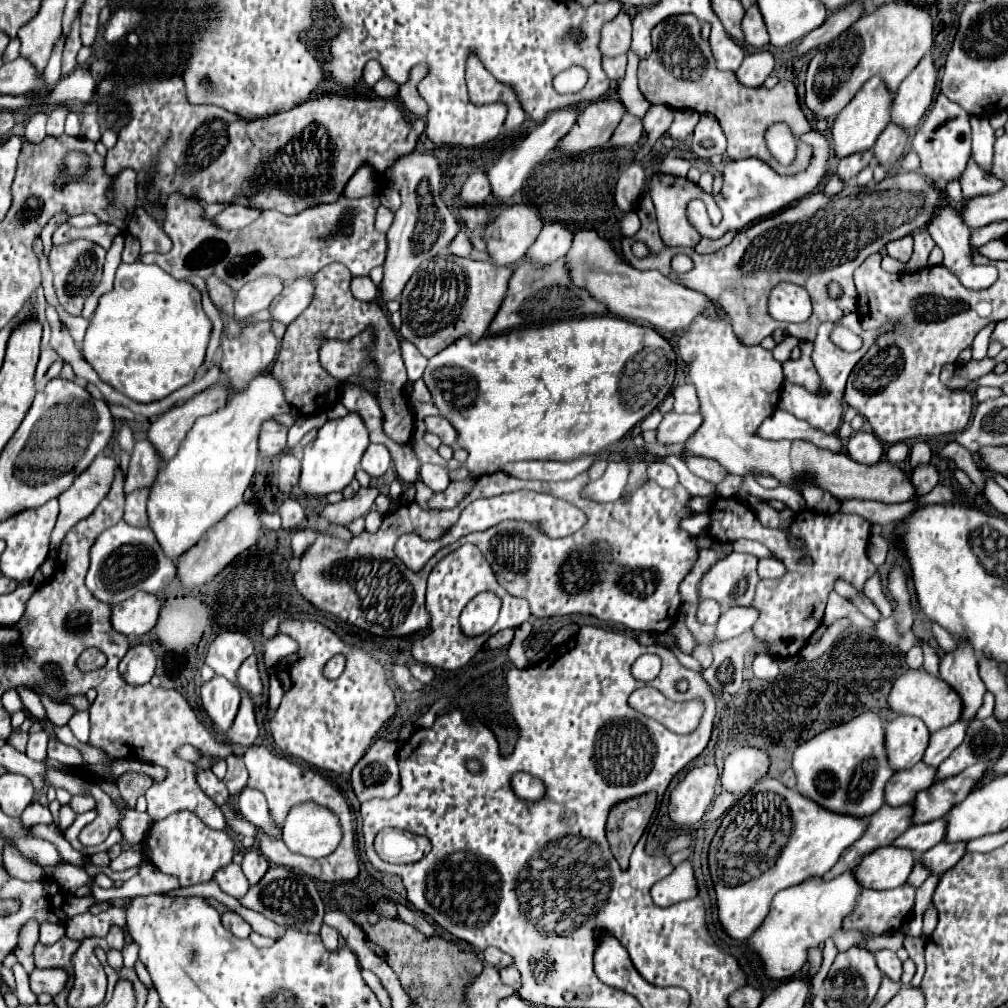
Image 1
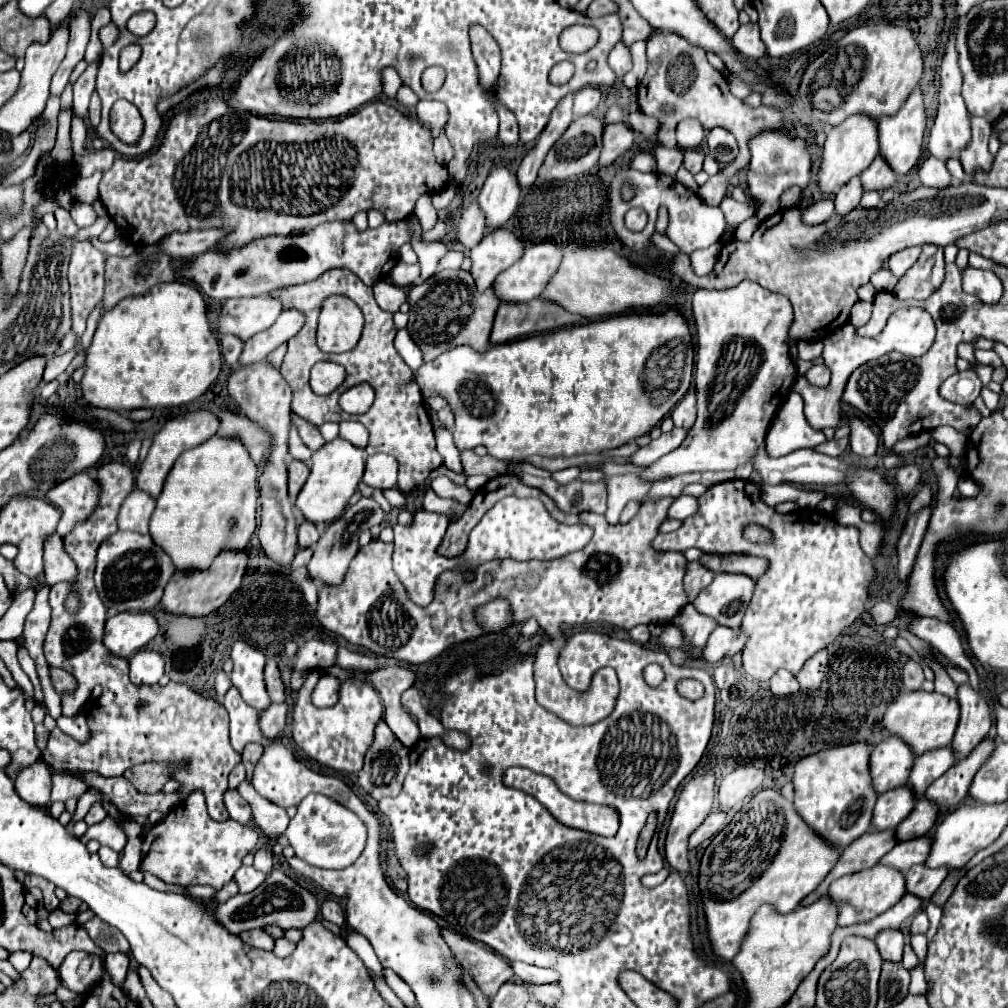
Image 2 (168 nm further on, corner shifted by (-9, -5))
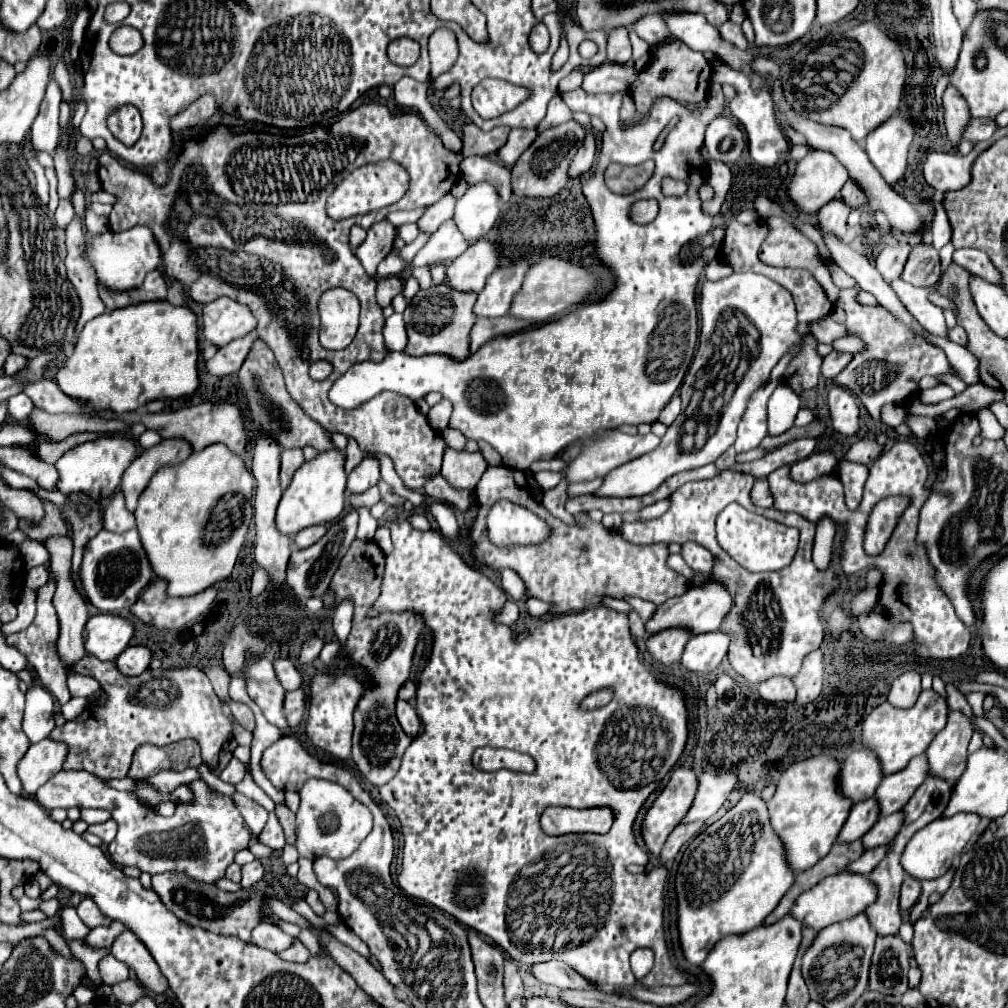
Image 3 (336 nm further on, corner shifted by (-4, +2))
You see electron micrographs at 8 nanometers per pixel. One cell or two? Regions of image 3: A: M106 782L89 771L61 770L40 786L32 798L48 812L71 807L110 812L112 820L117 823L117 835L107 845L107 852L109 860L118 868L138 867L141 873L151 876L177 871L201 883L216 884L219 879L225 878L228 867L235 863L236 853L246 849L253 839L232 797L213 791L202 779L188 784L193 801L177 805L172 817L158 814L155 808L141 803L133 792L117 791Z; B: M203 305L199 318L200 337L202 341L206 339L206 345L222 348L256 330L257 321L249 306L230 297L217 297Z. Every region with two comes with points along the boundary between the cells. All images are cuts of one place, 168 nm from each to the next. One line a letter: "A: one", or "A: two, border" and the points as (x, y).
A: one
B: one

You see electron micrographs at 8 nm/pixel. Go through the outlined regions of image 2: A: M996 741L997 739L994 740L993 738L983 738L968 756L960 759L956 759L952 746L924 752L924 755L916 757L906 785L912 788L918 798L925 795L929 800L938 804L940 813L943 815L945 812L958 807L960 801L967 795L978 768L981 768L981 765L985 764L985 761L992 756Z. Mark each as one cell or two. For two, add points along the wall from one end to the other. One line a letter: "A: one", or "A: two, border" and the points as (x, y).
A: two, border (956, 759), (926, 788), (925, 794)

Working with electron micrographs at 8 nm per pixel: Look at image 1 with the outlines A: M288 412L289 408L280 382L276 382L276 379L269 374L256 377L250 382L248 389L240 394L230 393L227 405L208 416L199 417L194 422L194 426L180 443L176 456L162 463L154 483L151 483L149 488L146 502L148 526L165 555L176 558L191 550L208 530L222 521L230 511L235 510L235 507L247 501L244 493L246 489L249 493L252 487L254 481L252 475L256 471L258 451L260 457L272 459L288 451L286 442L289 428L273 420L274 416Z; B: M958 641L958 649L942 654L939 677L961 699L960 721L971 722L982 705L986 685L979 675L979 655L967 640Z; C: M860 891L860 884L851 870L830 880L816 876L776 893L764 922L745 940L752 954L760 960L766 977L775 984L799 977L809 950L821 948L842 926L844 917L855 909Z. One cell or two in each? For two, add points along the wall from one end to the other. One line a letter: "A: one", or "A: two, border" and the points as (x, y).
A: two, border (272, 419), (266, 419), (259, 427), (258, 450)
B: one
C: one

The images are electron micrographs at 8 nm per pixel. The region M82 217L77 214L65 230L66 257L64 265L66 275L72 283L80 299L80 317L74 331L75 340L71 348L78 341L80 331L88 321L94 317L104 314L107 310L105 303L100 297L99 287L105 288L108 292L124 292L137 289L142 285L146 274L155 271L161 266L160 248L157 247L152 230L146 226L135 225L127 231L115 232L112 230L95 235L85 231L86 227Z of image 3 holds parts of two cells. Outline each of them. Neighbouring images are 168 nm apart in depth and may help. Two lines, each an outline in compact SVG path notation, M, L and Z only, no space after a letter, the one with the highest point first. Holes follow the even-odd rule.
M77 214L69 223L65 230L66 257L64 265L66 267L66 275L72 283L76 293L80 299L80 317L76 323L76 331L74 331L75 340L71 343L71 348L78 341L80 331L88 321L94 317L104 314L107 310L105 303L100 297L99 287L96 279L96 271L90 267L90 263L84 259L84 234L85 225L82 217Z
M135 225L122 232L109 230L102 235L86 231L84 234L84 259L96 271L98 287L105 288L108 292L137 289L142 285L146 274L161 266L160 248L157 247L152 230L142 225Z

